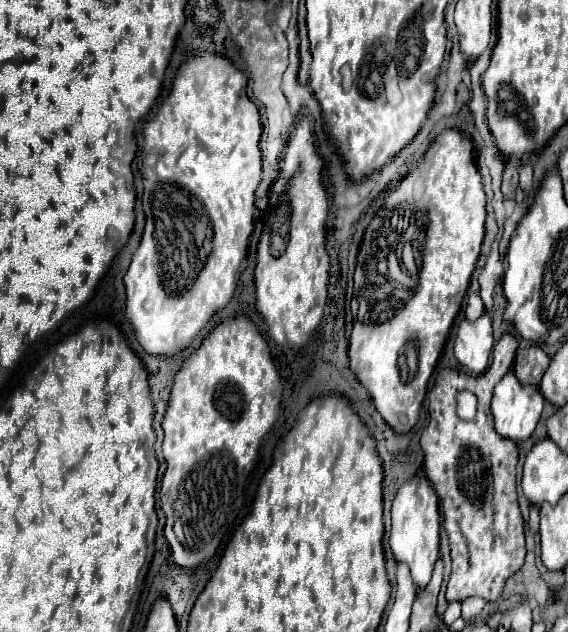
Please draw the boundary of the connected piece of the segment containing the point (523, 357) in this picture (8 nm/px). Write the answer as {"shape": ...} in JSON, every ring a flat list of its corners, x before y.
{"shape":[[530,346,530,348,518,350,516,362,514,362,514,372,516,372,518,382,538,386,548,364,550,364,550,358,546,356,546,352,540,346]]}

